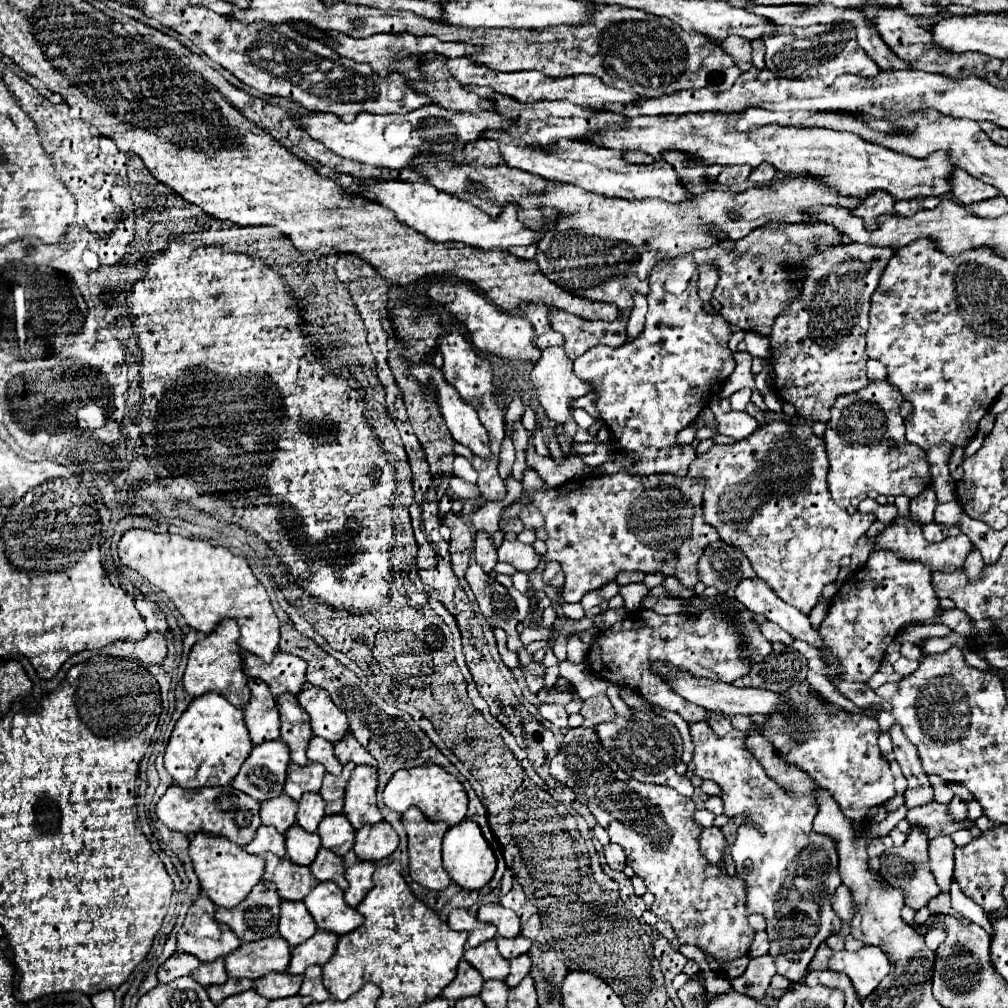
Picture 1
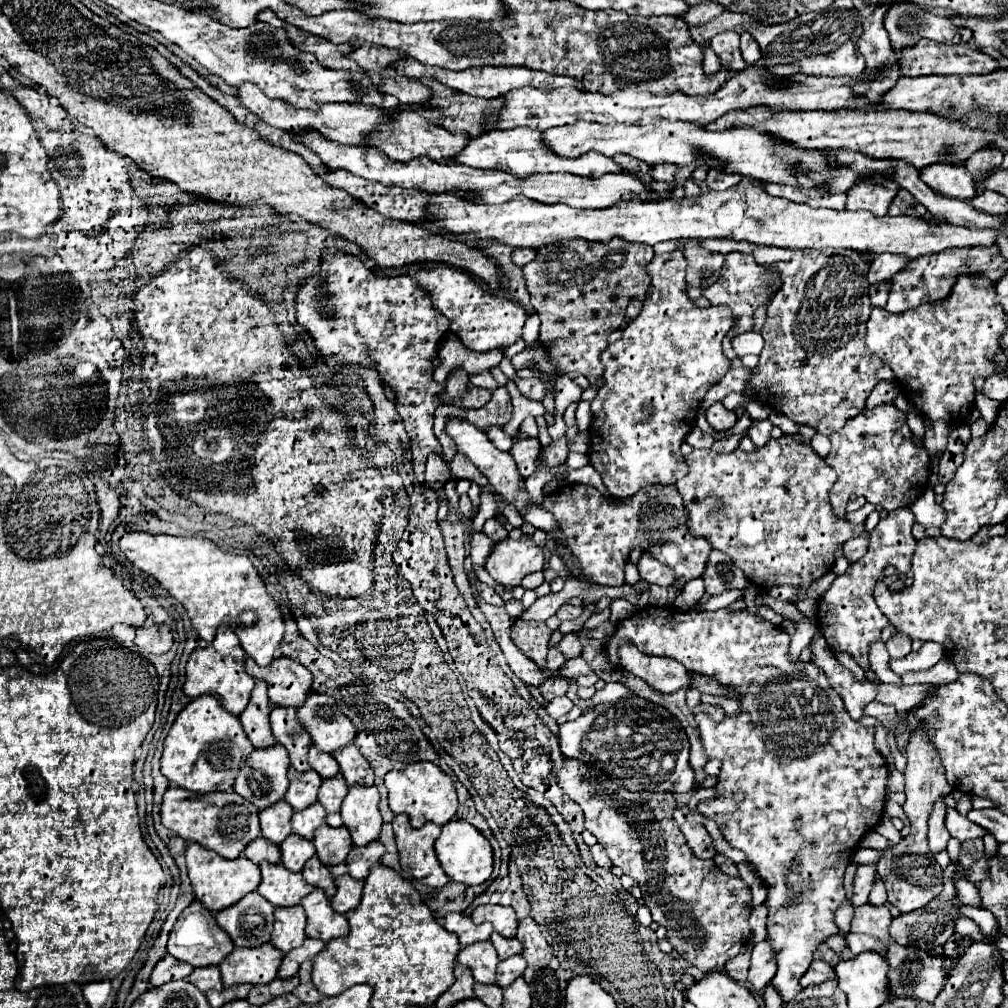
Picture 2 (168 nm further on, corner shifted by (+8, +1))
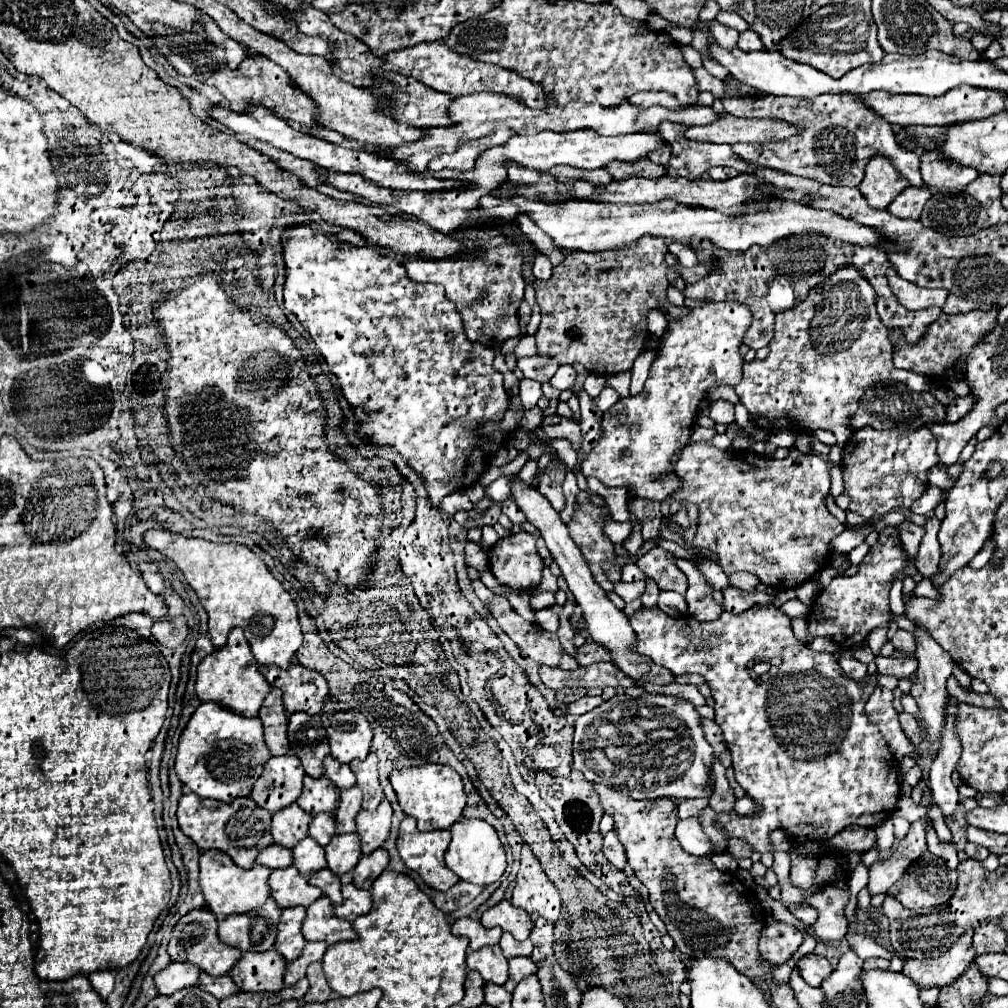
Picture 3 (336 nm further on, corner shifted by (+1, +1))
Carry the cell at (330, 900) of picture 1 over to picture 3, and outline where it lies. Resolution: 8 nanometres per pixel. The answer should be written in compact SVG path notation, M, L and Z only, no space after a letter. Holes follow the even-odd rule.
M321 896L307 908L301 932L305 934L305 940L323 940L327 944L353 940L357 936L347 920L341 920L333 914L333 906L327 896Z

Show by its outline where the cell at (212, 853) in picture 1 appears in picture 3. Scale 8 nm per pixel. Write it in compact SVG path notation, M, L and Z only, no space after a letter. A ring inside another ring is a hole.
M207 850L201 854L199 858L201 864L201 890L207 902L207 908L217 914L217 916L231 916L231 914L245 914L251 910L257 910L259 906L265 904L265 900L269 898L269 874L271 870L265 866L255 864L251 870L243 870L239 866L233 864L233 860L219 852L219 850Z

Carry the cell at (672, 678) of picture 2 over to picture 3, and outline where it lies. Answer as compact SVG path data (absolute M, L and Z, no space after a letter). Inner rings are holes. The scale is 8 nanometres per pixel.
M513 478L511 492L513 492L513 500L515 500L515 502L519 504L519 508L527 514L527 520L529 520L535 528L539 528L539 532L541 532L541 536L543 536L543 540L545 540L545 544L547 544L553 560L555 560L557 566L561 568L561 572L563 572L563 576L565 576L565 580L567 580L567 584L569 584L569 590L573 592L577 604L579 604L581 610L583 610L583 622L585 622L585 630L589 632L589 636L591 636L595 642L599 642L599 644L603 644L603 646L607 646L607 648L611 650L611 654L613 654L613 664L615 664L619 670L623 670L627 676L631 676L631 678L635 678L635 680L653 682L653 684L669 684L669 682L673 682L675 676L673 676L667 668L657 666L657 664L651 662L647 656L641 656L641 654L635 652L635 634L633 634L633 630L631 630L631 626L629 626L627 616L607 600L603 588L593 580L593 574L591 574L591 570L589 570L589 566L587 566L581 550L579 550L579 548L575 546L575 542L571 540L567 526L563 524L561 516L555 514L555 510L553 510L551 504L547 502L547 498L543 498L543 494L539 494L539 492L537 492L535 488L531 488L529 484L519 482L517 478Z

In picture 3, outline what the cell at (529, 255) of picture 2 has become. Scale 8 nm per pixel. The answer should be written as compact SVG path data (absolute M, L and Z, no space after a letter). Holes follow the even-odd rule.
M539 254L535 258L535 262L533 262L533 274L535 274L535 278L547 280L547 278L551 278L551 270L553 270L553 266L551 266L549 258L543 256L543 254Z

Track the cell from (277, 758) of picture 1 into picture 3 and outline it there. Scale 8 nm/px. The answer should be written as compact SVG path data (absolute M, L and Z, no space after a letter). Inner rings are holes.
M273 756L257 778L251 798L273 814L299 798L303 778L305 772L297 756Z

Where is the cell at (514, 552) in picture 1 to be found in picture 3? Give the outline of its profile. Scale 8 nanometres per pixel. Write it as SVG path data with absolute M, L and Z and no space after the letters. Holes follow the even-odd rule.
M523 530L505 536L487 552L487 556L491 572L501 586L507 586L513 592L539 586L545 564L537 552L535 536Z

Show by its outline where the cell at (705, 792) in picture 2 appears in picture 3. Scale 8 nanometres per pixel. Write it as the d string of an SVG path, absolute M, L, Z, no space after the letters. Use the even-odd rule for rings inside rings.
M749 796L739 798L737 804L735 804L735 812L741 814L741 816L755 816L757 814L757 804Z

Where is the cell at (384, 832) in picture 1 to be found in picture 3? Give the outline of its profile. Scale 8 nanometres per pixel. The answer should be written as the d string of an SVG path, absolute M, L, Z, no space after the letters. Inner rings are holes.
M379 848L373 854L363 856L353 870L353 884L363 890L371 890L375 878L387 868L387 864L389 864L389 854L385 848Z

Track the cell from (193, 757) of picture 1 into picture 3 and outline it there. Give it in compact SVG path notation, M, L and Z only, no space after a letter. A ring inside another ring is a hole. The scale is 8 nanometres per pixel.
M203 702L193 712L179 738L175 772L197 796L233 802L235 798L251 794L251 786L263 772L267 758L271 758L271 754L263 740L263 726L259 718L245 718L215 702Z

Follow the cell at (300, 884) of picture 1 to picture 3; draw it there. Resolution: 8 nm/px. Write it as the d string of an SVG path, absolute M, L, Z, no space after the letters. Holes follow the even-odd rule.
M295 866L273 870L269 876L271 886L271 898L281 908L293 908L293 906L311 906L317 898L321 898L321 890L311 886L305 876L295 870Z

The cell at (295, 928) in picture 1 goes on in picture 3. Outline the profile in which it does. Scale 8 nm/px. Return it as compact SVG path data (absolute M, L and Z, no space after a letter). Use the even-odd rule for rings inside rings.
M285 908L277 926L277 940L275 940L275 950L287 960L295 960L303 946L305 946L305 938L301 934L301 922L305 918L305 908Z

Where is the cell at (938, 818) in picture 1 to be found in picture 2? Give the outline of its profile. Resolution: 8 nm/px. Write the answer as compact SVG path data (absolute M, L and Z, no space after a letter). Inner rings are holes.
M948 808L948 814L946 814L944 822L946 822L946 828L948 828L950 836L958 838L960 842L984 836L984 830L980 826L976 826L974 822L970 822L966 816L958 814L958 810L954 810L954 808Z

